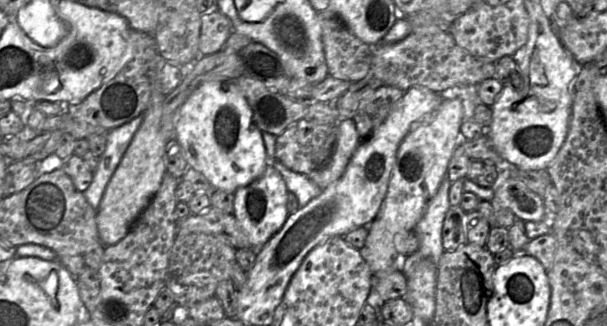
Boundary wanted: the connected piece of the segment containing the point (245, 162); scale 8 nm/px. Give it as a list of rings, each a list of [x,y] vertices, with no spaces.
[[[210,81],[200,85],[179,108],[175,137],[189,168],[200,172],[210,182],[213,190],[234,193],[258,179],[267,167],[262,131],[253,121],[247,100],[231,82]]]

